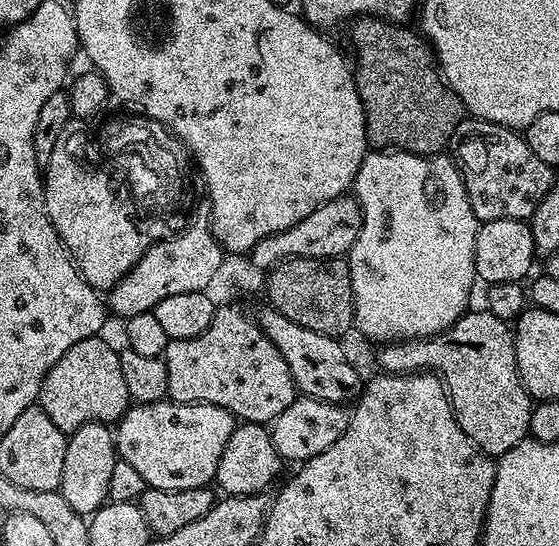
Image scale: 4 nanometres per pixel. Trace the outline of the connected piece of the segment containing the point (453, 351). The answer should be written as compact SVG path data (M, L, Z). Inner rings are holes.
M486 309L468 310L452 327L426 339L391 341L380 346L377 363L387 373L436 372L443 380L457 425L492 457L509 453L529 435L533 400L527 394L515 360L512 328ZM383 366L383 367L381 367Z

